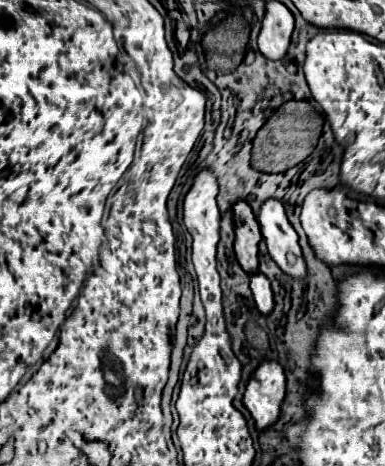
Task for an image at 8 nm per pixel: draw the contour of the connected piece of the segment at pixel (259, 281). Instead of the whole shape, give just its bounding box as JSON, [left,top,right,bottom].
[251,274,275,316]

